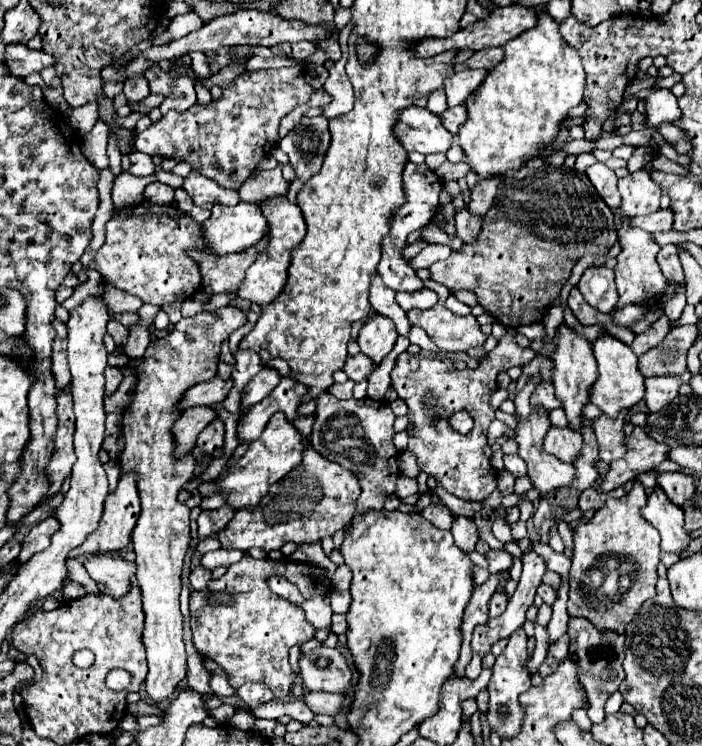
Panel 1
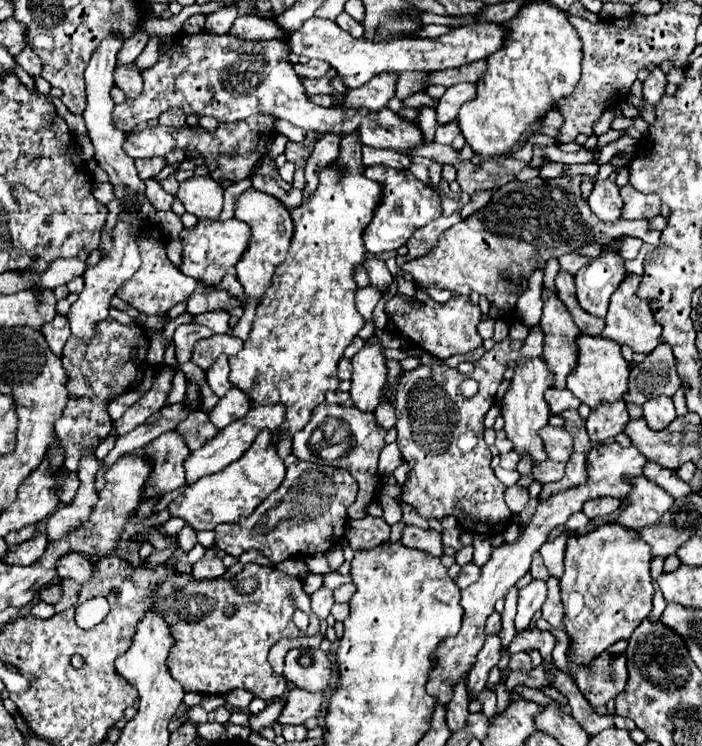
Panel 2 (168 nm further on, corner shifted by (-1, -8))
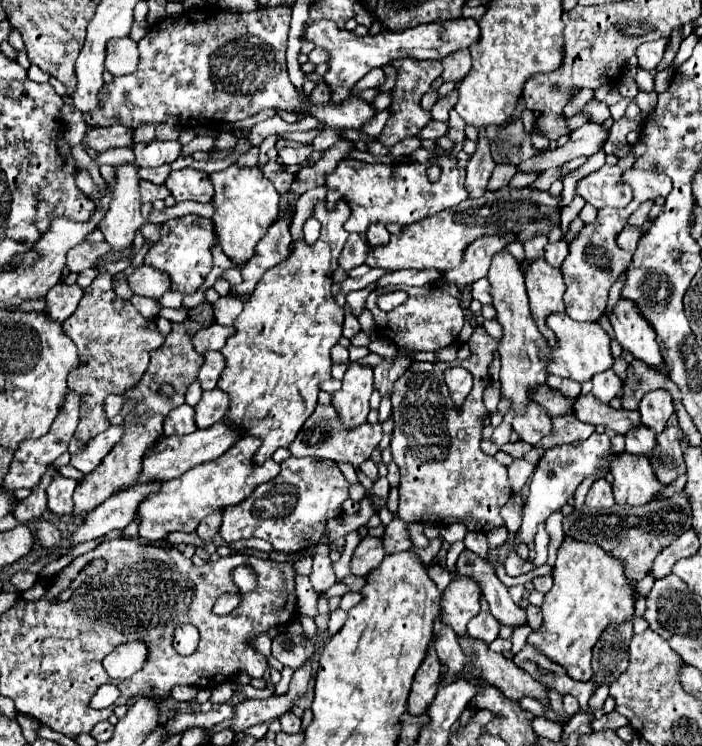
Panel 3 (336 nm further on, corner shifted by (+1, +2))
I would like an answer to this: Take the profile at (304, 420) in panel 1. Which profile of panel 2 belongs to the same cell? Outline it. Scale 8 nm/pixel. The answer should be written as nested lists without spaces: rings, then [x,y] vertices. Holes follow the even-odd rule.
[[[293,454],[285,458],[285,480],[281,484],[281,488],[277,488],[275,492],[271,492],[271,496],[267,496],[267,500],[263,500],[263,504],[259,504],[259,508],[255,508],[255,512],[235,524],[219,524],[215,528],[215,546],[221,548],[223,552],[231,554],[231,556],[241,556],[245,550],[255,548],[261,550],[273,564],[283,562],[287,558],[293,556],[317,556],[317,554],[325,554],[331,546],[337,546],[345,534],[345,524],[347,524],[347,508],[351,506],[351,502],[355,502],[357,496],[357,484],[353,480],[351,474],[347,474],[343,468],[333,468],[333,466],[321,466],[321,464],[313,464],[313,462],[303,462],[299,458],[295,458]]]

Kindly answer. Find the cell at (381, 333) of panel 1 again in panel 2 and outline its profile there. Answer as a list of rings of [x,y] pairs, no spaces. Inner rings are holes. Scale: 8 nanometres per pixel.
[[[365,346],[361,352],[353,356],[353,376],[351,376],[349,394],[351,394],[353,406],[357,406],[361,412],[373,412],[379,404],[379,392],[387,378],[387,366],[385,366],[385,358],[381,350],[383,346]]]

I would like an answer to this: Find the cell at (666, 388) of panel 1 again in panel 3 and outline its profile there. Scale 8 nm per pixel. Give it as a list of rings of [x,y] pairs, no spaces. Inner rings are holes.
[[[651,390],[639,402],[641,420],[647,428],[655,430],[657,434],[665,428],[669,416],[673,414],[673,400],[667,390]]]

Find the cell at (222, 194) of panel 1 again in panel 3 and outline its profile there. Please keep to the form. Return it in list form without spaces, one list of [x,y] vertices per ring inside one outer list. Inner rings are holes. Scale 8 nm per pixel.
[[[183,168],[183,170],[171,172],[169,178],[165,180],[165,186],[171,190],[177,202],[181,200],[211,202],[215,196],[209,174],[195,168]]]

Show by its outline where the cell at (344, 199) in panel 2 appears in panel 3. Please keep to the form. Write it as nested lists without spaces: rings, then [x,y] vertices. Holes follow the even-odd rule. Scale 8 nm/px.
[[[325,200],[315,202],[313,218],[321,222],[321,236],[319,240],[309,246],[303,238],[295,240],[291,246],[291,256],[281,264],[269,268],[263,278],[257,282],[253,296],[245,302],[243,312],[235,320],[235,336],[221,348],[223,356],[227,358],[225,372],[221,374],[217,388],[225,390],[231,398],[229,414],[225,414],[225,422],[237,424],[245,430],[245,434],[253,434],[261,438],[261,448],[255,454],[257,464],[263,464],[271,454],[281,448],[289,446],[297,432],[301,430],[305,418],[313,414],[317,406],[319,382],[331,378],[331,348],[343,336],[343,320],[345,312],[333,298],[333,272],[339,268],[339,256],[347,242],[349,232],[343,224],[349,220],[351,208],[345,200],[339,200],[333,210],[327,208]]]

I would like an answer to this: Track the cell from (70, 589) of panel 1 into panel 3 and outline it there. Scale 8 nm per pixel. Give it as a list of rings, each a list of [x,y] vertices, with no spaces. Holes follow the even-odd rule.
[[[15,572],[13,576],[11,576],[11,582],[21,590],[21,592],[25,592],[25,590],[29,590],[29,588],[33,588],[35,584],[37,584],[37,574],[33,574],[33,572]]]

